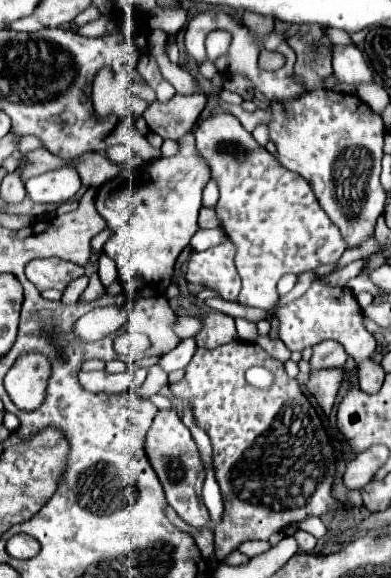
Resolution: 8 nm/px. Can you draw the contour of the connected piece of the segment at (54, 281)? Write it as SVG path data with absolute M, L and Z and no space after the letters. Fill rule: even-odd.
M49 257L49 259L35 259L25 267L25 275L27 279L39 289L57 289L57 291L65 291L67 285L81 277L85 273L83 267L71 263L71 261L63 261L57 257Z

